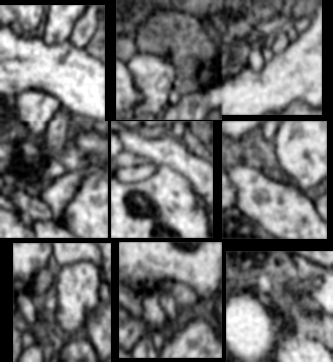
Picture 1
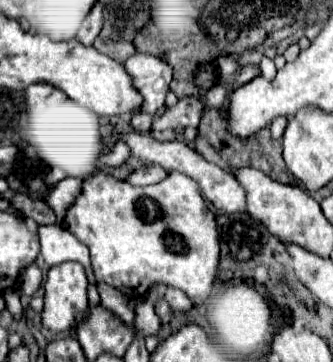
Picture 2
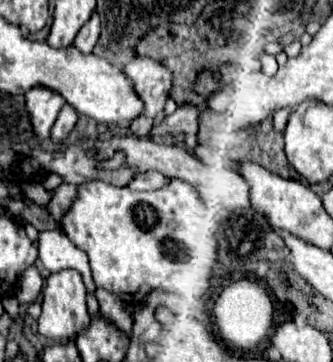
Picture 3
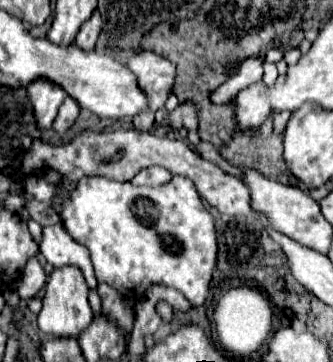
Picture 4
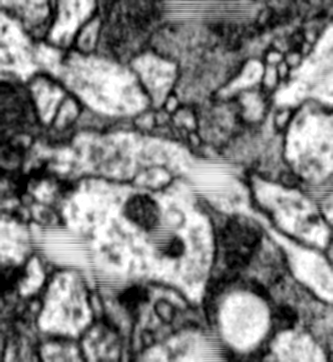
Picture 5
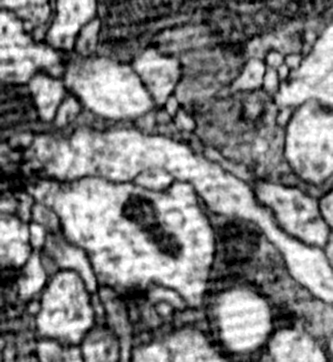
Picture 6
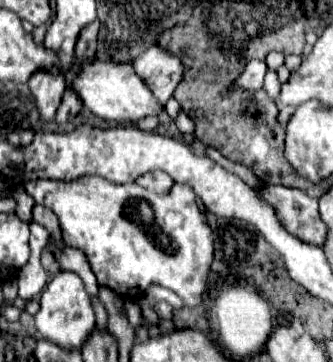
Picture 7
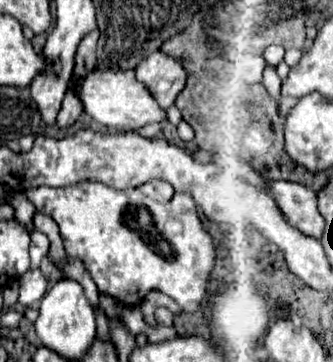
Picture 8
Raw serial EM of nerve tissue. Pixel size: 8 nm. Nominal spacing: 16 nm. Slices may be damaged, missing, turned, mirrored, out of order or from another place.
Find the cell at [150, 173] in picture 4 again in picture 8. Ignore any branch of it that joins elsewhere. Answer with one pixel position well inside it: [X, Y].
[162, 192]

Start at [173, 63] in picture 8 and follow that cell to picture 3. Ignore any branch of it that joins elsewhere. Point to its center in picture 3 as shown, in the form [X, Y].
[153, 81]

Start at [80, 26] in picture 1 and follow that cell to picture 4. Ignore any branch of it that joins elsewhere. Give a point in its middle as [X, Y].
[86, 39]

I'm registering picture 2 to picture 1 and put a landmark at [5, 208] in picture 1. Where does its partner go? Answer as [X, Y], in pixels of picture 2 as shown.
[8, 211]

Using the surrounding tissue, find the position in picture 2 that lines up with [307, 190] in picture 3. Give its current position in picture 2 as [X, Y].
[306, 196]

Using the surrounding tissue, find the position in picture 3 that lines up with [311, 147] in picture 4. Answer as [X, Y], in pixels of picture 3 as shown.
[312, 141]

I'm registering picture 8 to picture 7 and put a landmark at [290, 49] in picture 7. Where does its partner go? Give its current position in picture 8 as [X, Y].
[289, 43]

